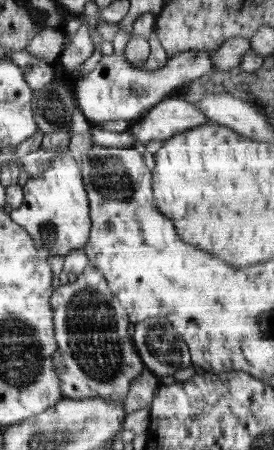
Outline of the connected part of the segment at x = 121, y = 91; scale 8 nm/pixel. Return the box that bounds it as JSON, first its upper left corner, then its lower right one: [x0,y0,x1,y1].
[74,29,214,126]

